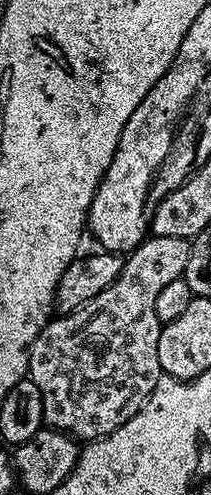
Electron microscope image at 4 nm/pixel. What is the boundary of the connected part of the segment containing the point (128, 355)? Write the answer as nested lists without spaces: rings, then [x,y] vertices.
[[[152,235],[125,258],[123,269],[108,288],[75,311],[61,314],[58,317],[61,319],[52,317],[45,323],[28,349],[27,378],[32,379],[34,385],[38,385],[38,393],[42,393],[44,421],[51,430],[62,431],[77,441],[101,439],[142,409],[162,374],[158,365],[158,337],[162,324],[158,321],[158,313],[154,313],[154,301],[165,285],[183,276],[191,252],[192,245],[187,239]]]

